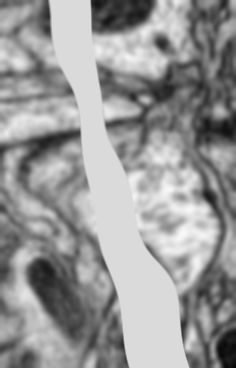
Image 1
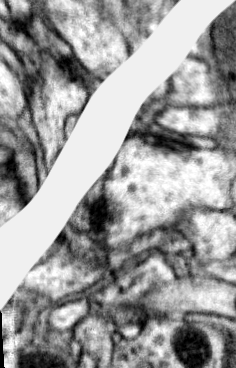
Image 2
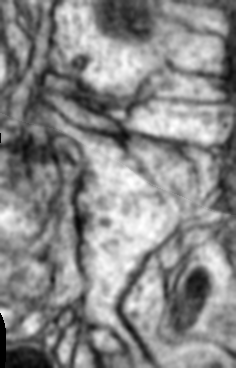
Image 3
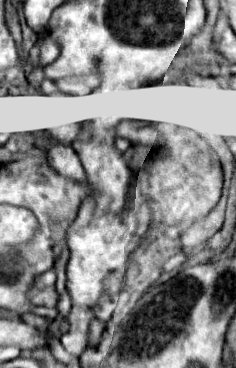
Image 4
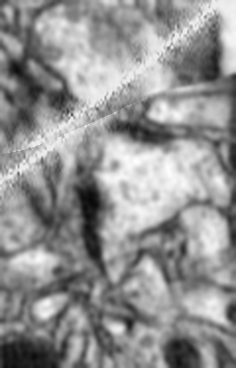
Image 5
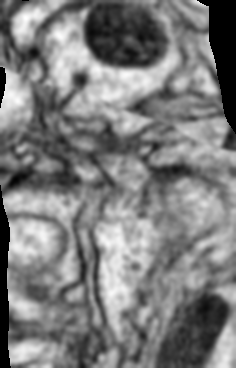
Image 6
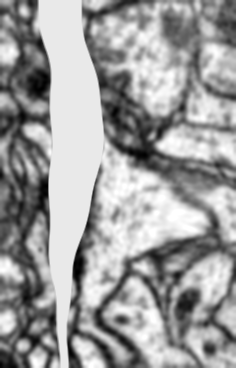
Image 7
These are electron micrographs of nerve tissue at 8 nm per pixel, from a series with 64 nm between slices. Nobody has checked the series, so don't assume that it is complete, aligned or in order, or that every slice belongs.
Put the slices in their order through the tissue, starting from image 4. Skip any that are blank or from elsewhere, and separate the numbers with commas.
4, 6, 1, 3, 7, 5, 2

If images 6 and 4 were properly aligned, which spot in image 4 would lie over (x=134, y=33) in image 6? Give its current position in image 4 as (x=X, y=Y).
(x=153, y=15)

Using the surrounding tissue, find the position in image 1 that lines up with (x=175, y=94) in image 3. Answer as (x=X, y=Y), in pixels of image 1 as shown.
(x=39, y=93)

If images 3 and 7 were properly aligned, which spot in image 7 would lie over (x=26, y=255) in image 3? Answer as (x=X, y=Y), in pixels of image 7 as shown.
(x=0, y=252)

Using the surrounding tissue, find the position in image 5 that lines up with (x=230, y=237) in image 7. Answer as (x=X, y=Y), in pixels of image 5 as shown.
(x=212, y=201)

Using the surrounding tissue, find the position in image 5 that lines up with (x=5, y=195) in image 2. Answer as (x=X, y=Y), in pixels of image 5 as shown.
(x=20, y=208)

